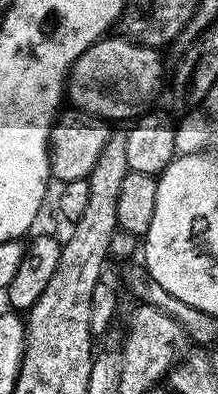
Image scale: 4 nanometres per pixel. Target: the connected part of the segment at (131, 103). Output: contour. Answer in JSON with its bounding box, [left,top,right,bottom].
[65,39,163,122]

